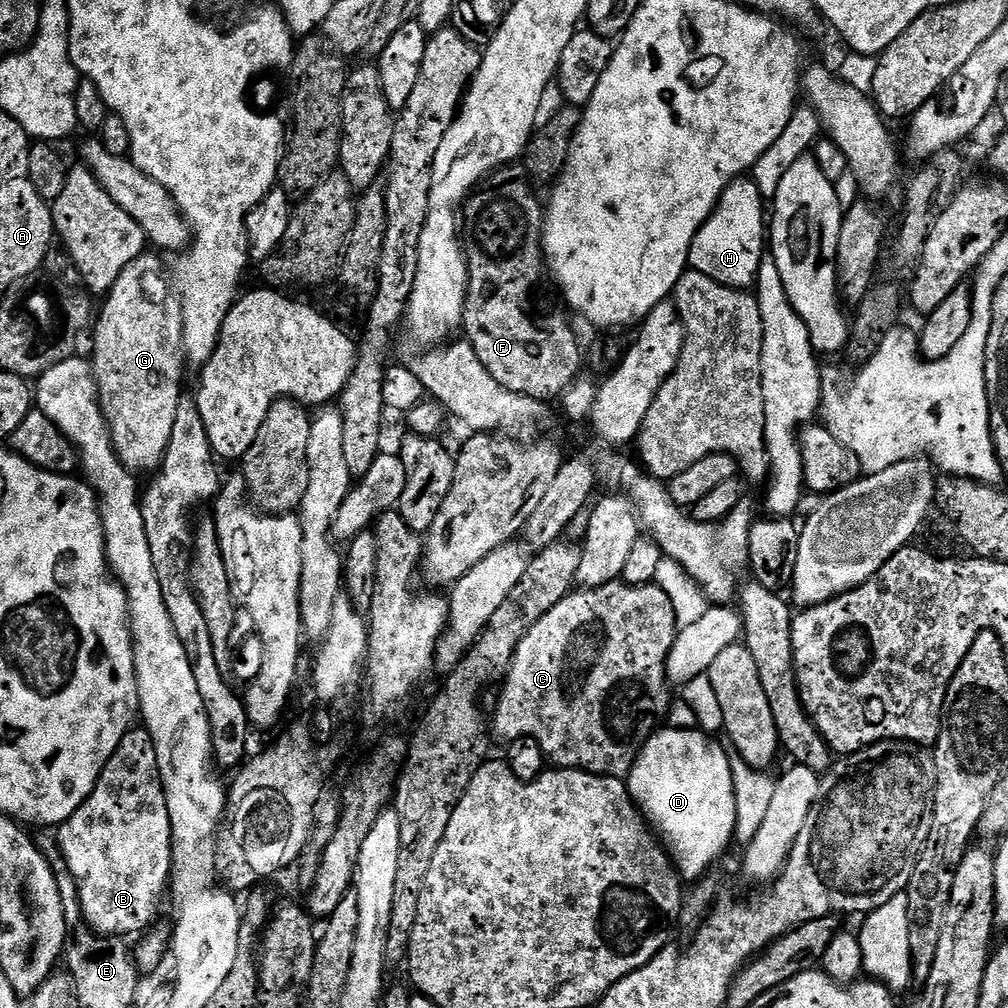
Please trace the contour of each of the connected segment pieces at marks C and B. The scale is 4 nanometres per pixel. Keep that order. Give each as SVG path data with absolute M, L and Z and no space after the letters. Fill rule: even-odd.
M623 579L610 582L606 586L597 588L580 588L568 593L554 610L550 610L534 626L530 626L528 633L518 642L516 653L512 659L512 665L508 668L508 674L502 681L504 689L500 692L500 697L496 700L496 709L490 712L490 732L503 742L511 742L529 736L542 746L545 757L557 768L578 768L585 772L595 772L605 776L617 778L627 777L631 772L634 762L640 757L644 750L644 743L652 737L652 733L661 727L662 721L668 715L669 704L674 696L670 694L668 683L668 655L676 641L676 619L674 618L674 606L670 606L670 598L666 598L666 593L655 584L643 584L634 586L625 584Z
M137 728L137 732L136 729L129 730L122 742L118 742L116 755L106 762L100 780L86 802L82 802L82 806L78 806L78 810L74 810L74 814L54 832L68 872L78 886L84 920L93 932L102 936L132 938L135 932L143 933L149 929L156 916L156 907L163 896L165 899L172 879L172 827L164 788L160 785L158 758L153 754L147 728Z

